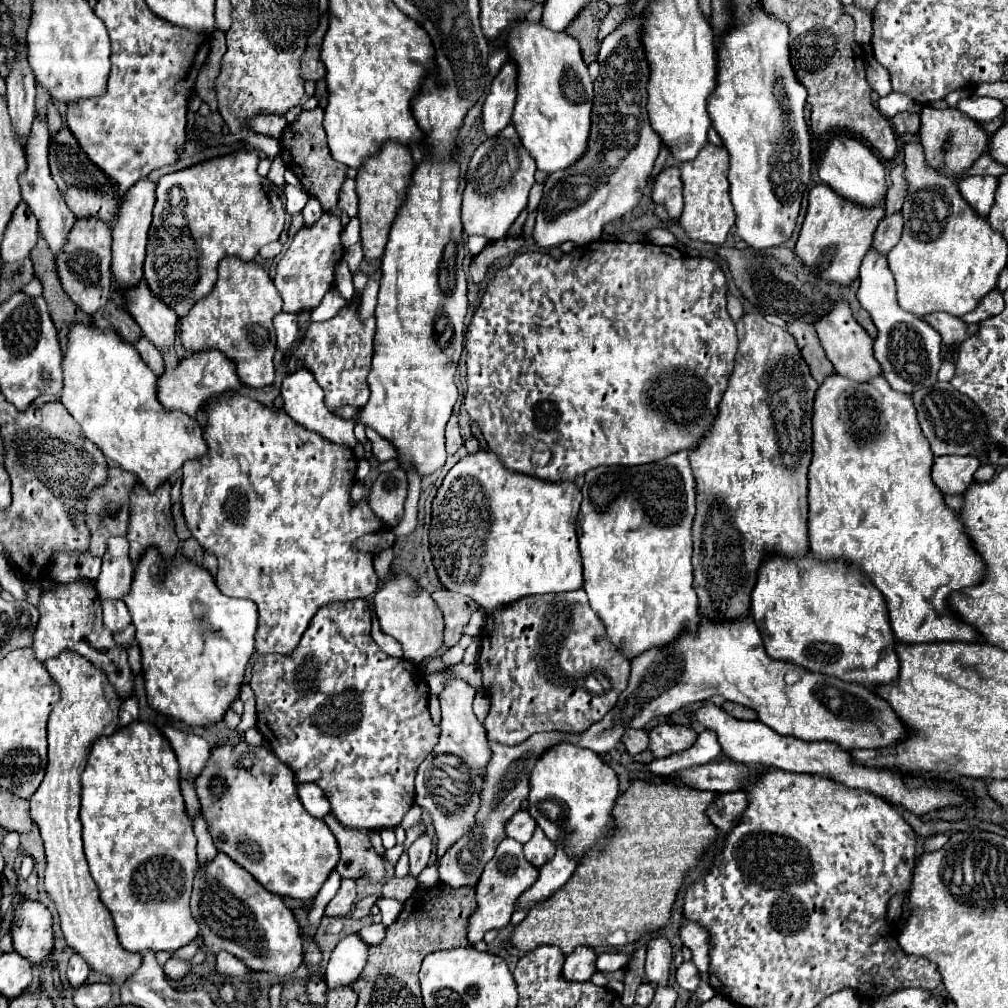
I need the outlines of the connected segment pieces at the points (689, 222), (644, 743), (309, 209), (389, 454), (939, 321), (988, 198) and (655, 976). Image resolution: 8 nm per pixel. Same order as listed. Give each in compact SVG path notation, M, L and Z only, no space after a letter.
M707 143L693 161L689 161L681 167L685 209L683 209L679 223L691 239L707 241L713 245L723 245L729 229L735 225L735 209L729 201L727 169L729 169L727 151L723 147L715 147L711 143Z
M629 729L625 731L621 743L625 745L625 751L629 755L637 755L649 747L649 735L643 729Z
M309 197L305 209L303 209L303 219L305 219L305 225L311 227L313 223L319 221L319 217L323 215L323 209L321 209L321 203L317 203L317 199Z
M365 427L365 435L371 441L371 451L377 461L389 461L389 459L397 457L397 451L393 451L393 445L387 439L383 439L381 435L377 435L371 427Z
M935 311L933 315L925 315L925 319L935 331L939 331L945 345L959 345L967 339L967 333L965 333L967 325L959 317Z
M963 177L959 181L961 195L981 217L989 213L995 189L997 189L997 177Z
M657 935L647 943L647 961L645 961L645 973L653 987L667 985L669 981L669 967L671 967L671 943L667 937Z

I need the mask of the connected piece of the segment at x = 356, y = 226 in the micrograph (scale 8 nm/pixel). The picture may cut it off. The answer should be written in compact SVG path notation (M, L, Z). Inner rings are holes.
M353 217L349 221L349 225L343 229L343 245L345 247L351 247L353 243L357 243L360 240L360 221L358 217Z

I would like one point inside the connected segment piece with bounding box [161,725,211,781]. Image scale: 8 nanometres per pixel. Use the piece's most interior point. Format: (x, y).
(192, 751)

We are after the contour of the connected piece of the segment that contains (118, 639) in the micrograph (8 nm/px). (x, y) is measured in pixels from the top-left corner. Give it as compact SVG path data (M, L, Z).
M133 625L125 627L125 631L121 631L121 635L113 635L113 639L115 639L115 643L119 643L121 649L129 649L135 641L135 627Z

